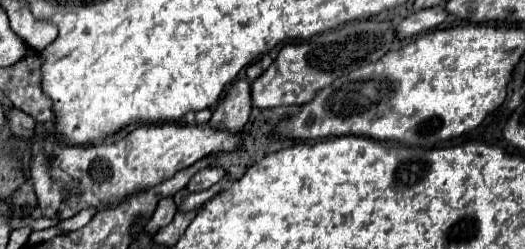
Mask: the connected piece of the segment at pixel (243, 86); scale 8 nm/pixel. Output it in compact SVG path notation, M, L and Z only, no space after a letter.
M243 78L233 82L225 98L219 100L209 124L215 128L229 128L237 132L245 126L249 114L251 114L251 84Z

